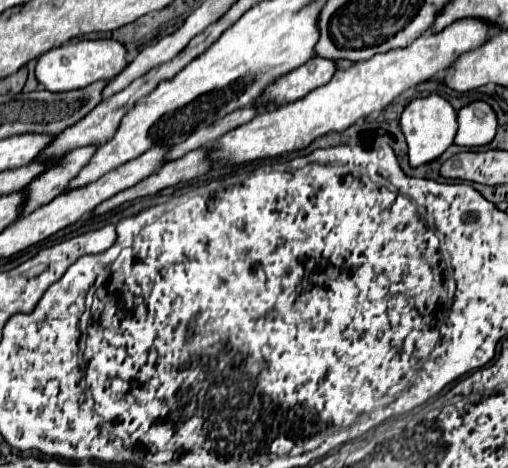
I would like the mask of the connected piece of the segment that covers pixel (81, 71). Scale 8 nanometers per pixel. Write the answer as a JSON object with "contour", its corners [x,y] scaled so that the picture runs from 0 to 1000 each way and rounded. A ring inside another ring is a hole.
{"contour":[[[159,83],[152,92],[136,92],[85,113],[77,122],[69,160],[93,194],[120,199],[159,190],[203,169],[219,173],[226,160],[234,160],[234,152],[242,152],[242,143],[250,143],[250,105],[242,92],[226,83]]]}

